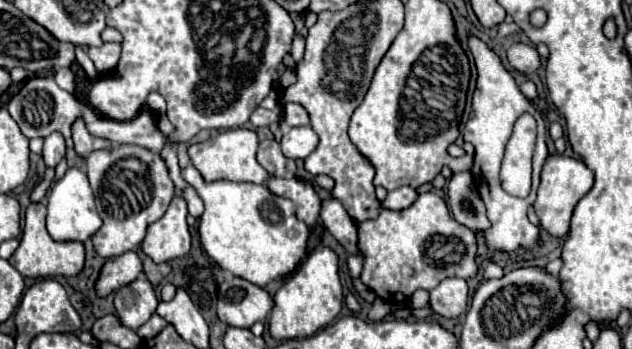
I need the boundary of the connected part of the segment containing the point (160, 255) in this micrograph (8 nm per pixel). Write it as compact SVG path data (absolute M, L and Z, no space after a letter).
M174 196L166 214L148 226L148 234L142 242L144 254L154 262L170 262L188 254L190 230L188 230L188 208L182 196Z

